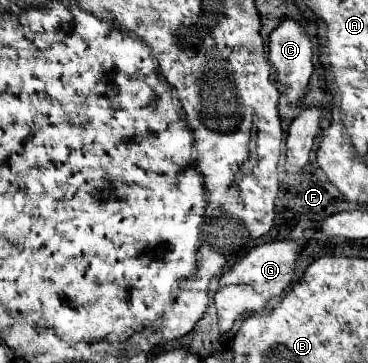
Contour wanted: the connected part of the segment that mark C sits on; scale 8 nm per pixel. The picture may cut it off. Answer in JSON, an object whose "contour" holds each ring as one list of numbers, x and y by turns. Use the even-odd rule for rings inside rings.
{"contour":[[285,17,279,23,279,27,269,35,269,61,275,65,277,79,285,87,285,93,291,103,297,103,305,95,305,87,313,73,311,57,313,57,313,43,311,43,311,37,309,37,303,21]]}

